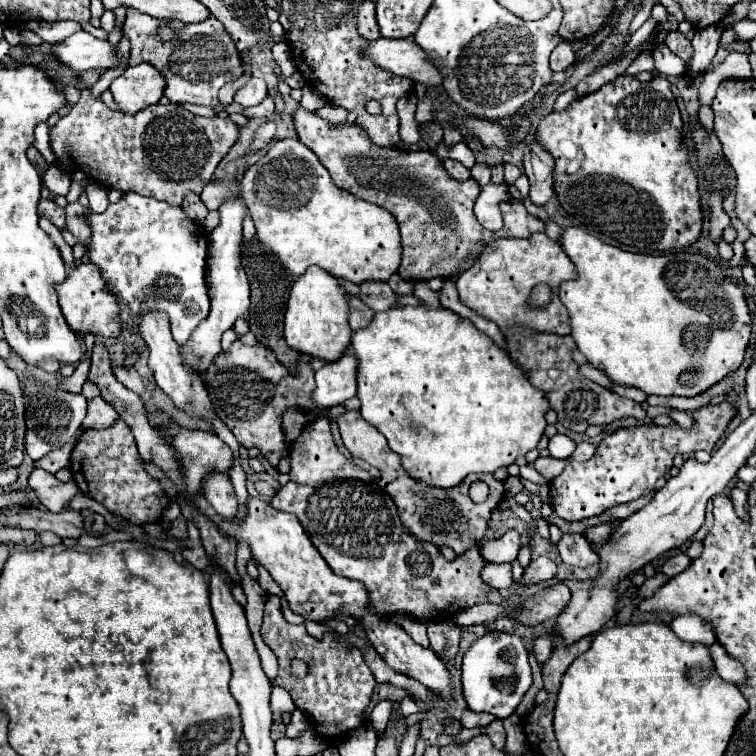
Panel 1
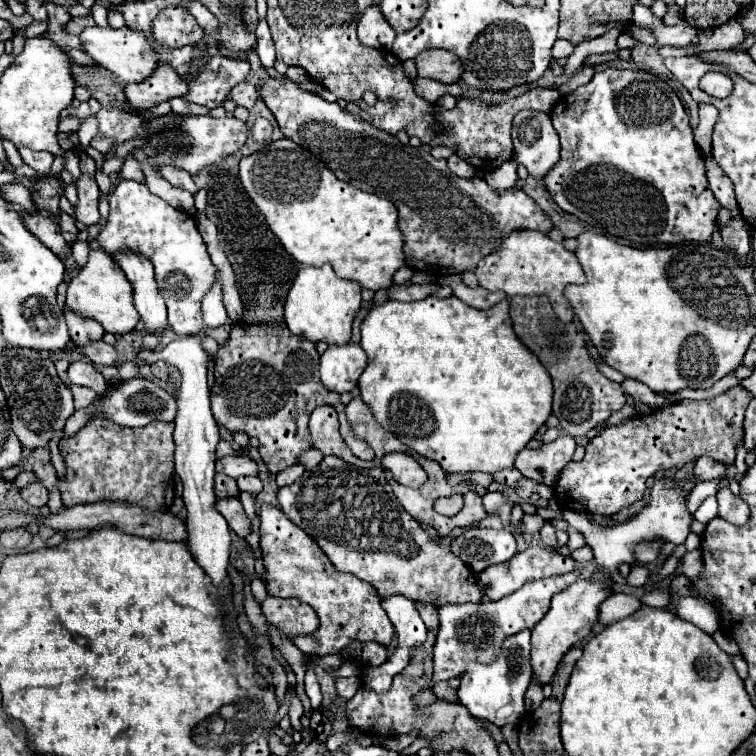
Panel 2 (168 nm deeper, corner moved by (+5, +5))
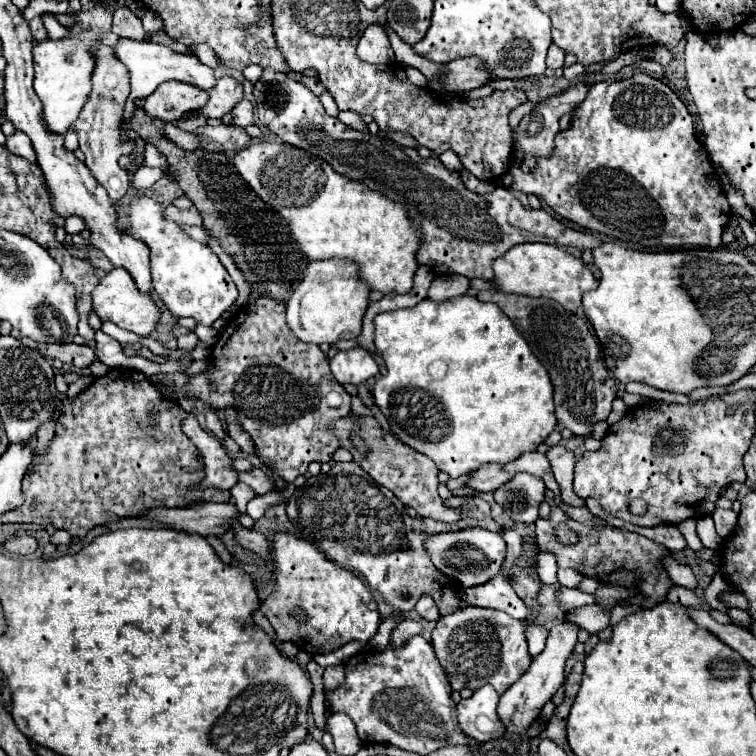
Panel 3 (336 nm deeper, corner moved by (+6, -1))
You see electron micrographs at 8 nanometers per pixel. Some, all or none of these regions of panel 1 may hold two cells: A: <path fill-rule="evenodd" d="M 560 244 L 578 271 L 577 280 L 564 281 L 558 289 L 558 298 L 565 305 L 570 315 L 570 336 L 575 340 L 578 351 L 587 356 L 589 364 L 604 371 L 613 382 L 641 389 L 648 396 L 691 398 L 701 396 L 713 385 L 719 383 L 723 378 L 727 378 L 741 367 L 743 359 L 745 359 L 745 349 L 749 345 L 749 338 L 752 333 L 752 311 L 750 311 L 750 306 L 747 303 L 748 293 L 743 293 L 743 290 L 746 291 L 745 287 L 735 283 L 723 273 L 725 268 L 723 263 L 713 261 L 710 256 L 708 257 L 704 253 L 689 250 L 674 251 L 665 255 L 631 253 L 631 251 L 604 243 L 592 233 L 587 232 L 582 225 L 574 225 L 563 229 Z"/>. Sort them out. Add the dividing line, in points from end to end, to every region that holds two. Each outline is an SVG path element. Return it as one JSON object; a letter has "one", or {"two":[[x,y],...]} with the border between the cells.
{"A":"one"}

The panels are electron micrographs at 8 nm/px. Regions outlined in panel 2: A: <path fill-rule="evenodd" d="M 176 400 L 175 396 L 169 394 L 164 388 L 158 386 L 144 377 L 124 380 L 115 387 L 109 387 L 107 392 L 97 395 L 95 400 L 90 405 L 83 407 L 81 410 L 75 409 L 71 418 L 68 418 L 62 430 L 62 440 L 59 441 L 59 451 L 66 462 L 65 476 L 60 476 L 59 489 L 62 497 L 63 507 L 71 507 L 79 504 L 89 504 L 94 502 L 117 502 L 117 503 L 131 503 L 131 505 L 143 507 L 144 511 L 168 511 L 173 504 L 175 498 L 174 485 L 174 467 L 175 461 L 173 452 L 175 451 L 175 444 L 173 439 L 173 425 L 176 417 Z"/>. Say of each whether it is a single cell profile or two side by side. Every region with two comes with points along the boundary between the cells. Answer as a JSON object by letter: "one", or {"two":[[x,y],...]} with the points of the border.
{"A":{"two":[[172,422],[154,420],[143,426],[130,427],[97,416],[76,433],[62,439]]}}

